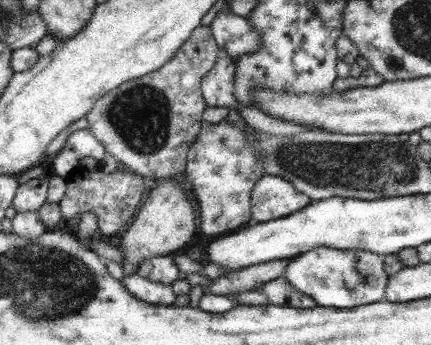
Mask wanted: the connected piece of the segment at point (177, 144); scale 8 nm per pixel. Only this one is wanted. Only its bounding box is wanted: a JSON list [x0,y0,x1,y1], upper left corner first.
[85,25,219,183]

